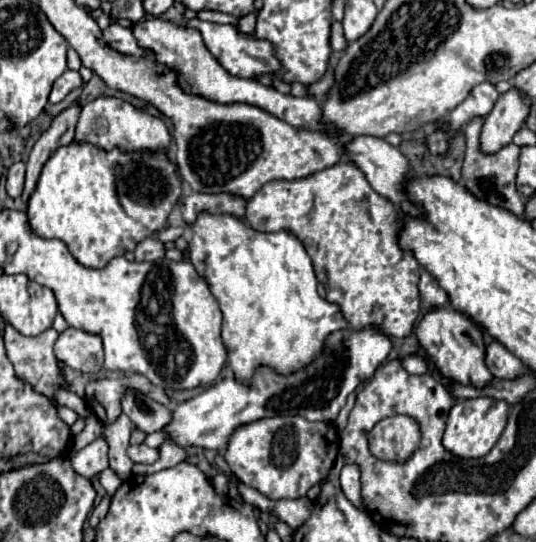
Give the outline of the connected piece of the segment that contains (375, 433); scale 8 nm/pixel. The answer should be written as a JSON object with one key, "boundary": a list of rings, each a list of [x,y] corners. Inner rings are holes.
{"boundary":[[[391,416],[381,420],[369,432],[369,450],[377,458],[403,462],[419,442],[419,426],[409,416]]]}

